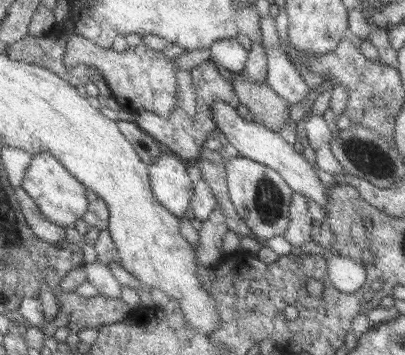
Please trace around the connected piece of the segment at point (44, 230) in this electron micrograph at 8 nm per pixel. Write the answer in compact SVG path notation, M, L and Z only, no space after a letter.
M22 186L16 188L16 194L20 199L22 211L29 226L42 241L51 244L65 241L65 228L47 219L41 213L33 197L29 196L29 193Z

